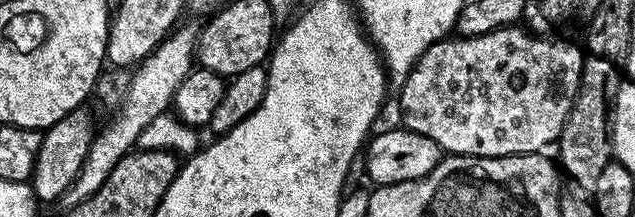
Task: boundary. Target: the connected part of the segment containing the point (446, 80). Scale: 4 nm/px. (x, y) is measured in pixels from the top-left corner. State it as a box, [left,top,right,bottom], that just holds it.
[399,25,585,157]

